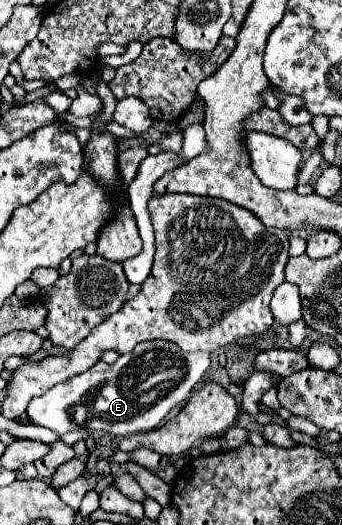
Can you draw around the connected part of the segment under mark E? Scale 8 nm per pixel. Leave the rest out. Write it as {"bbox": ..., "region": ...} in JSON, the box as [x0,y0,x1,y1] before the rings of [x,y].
{"bbox":[28,340,210,436],"region":[[[146,340],[132,352],[120,354],[114,364],[96,362],[82,374],[52,386],[42,396],[30,400],[28,422],[66,434],[80,428],[104,430],[114,436],[132,436],[160,426],[166,414],[182,404],[210,366],[208,352],[182,352],[174,342]]]}

